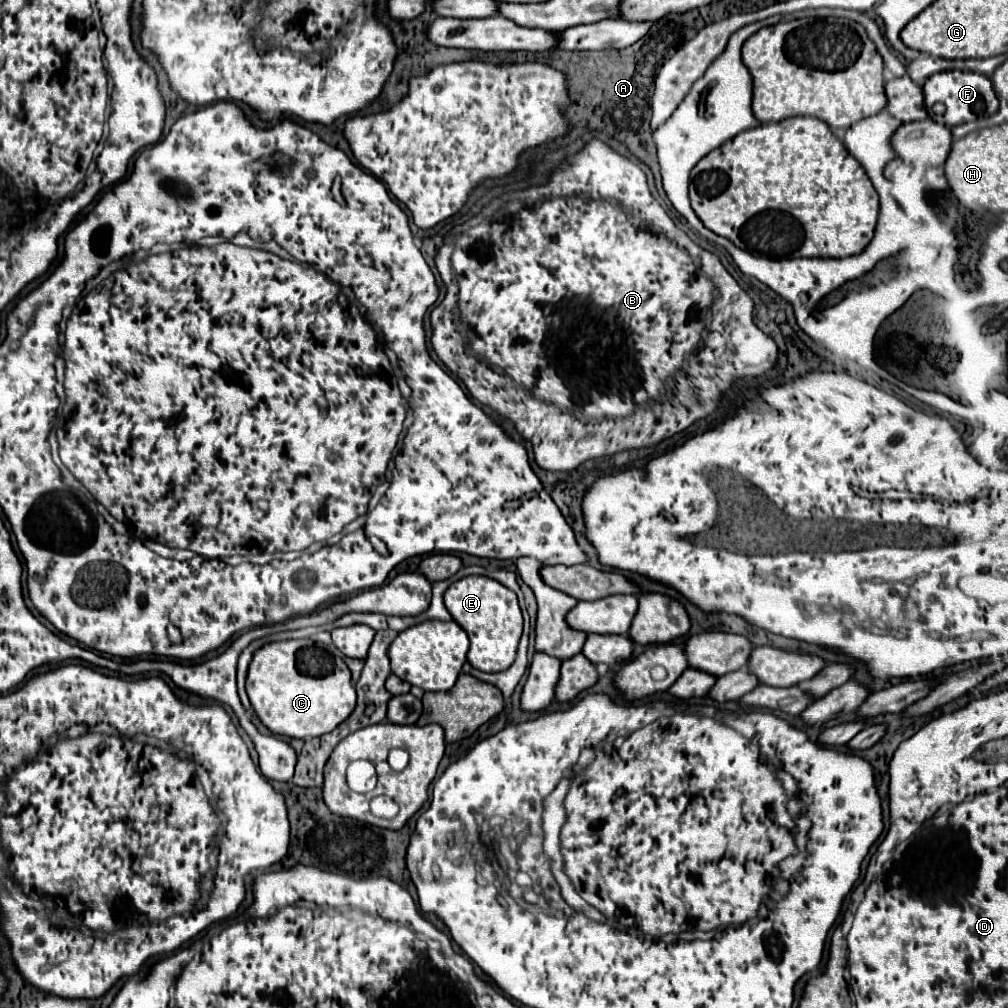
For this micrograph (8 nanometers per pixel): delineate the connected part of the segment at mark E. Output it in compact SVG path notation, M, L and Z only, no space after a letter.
M463 577L445 591L445 607L471 639L467 661L475 669L485 673L499 673L511 667L523 633L523 615L517 603L517 595L511 589L489 577Z

